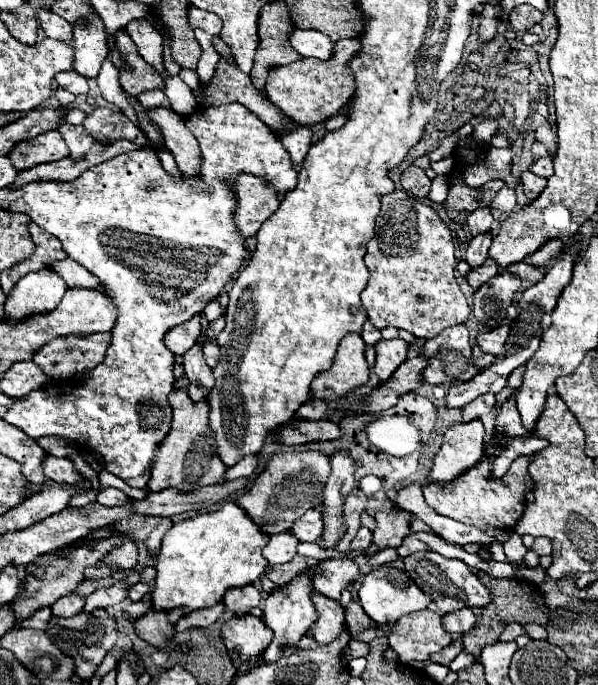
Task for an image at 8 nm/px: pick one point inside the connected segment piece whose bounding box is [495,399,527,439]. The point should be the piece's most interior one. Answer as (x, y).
(508, 420)

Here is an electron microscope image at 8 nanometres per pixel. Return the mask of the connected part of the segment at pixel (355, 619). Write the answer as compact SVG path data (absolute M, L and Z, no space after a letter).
M351 601L347 607L347 629L351 637L357 637L359 633L363 633L365 629L379 629L363 611L363 607L355 601Z

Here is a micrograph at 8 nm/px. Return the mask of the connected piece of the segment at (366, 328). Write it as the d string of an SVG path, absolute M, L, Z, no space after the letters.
M367 319L362 327L361 337L367 345L373 346L382 339L380 331L373 327L373 324Z

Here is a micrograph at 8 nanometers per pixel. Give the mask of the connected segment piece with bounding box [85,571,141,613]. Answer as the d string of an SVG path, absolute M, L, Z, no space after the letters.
M131 571L123 581L117 581L113 583L111 587L105 587L105 589L97 589L93 591L87 599L85 599L85 611L93 613L97 609L109 609L117 603L121 603L125 597L127 597L127 591L129 587L133 587L135 583L141 581L141 571Z

